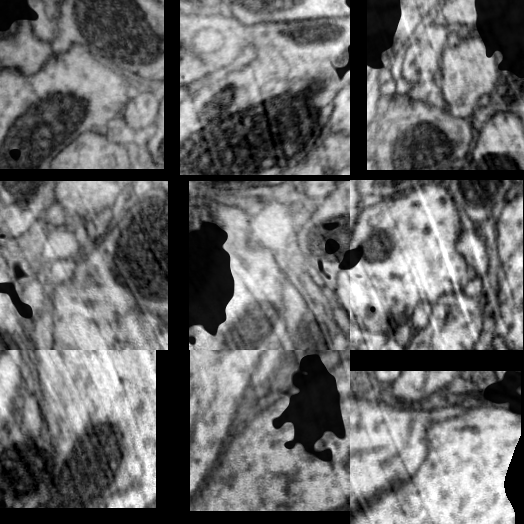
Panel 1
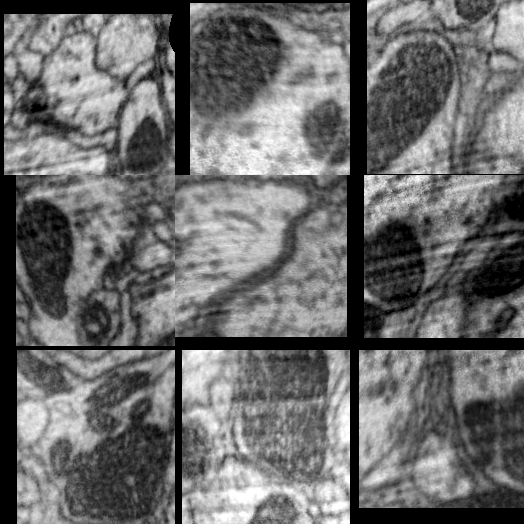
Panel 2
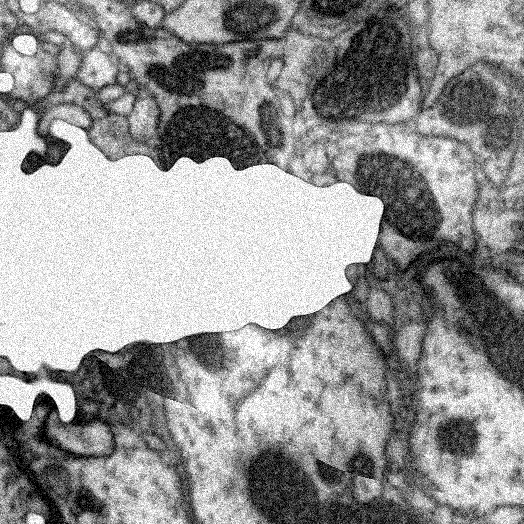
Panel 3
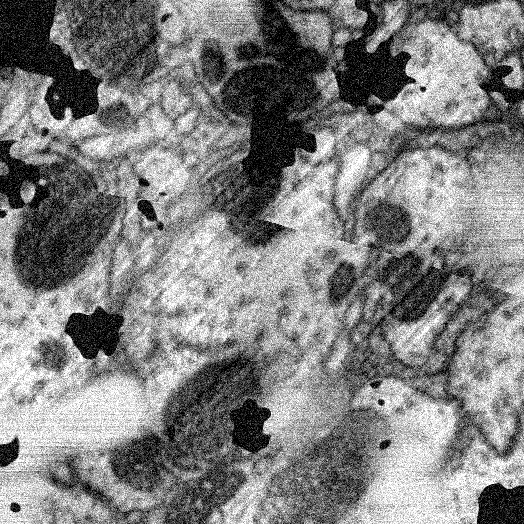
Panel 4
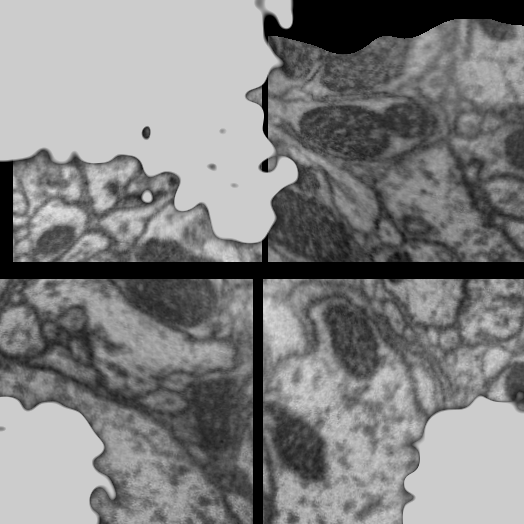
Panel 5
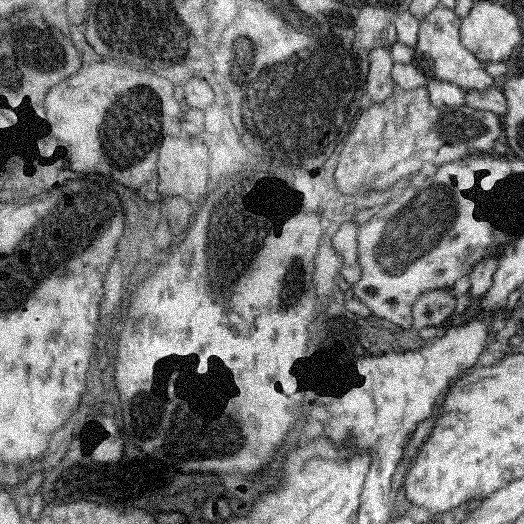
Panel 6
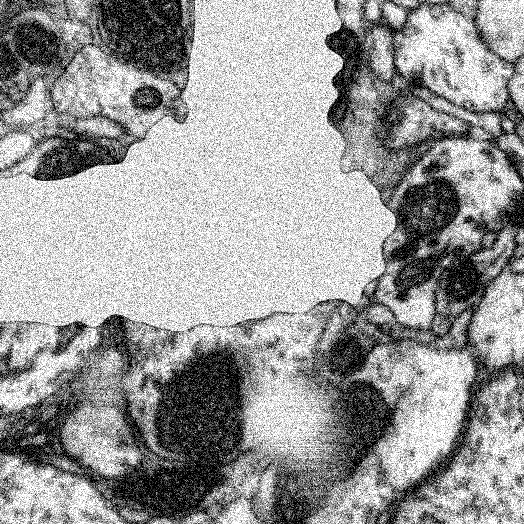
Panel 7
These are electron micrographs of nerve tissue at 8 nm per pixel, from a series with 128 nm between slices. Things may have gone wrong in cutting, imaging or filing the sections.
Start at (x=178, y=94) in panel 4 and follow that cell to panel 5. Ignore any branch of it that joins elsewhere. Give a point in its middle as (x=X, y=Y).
(x=354, y=200)

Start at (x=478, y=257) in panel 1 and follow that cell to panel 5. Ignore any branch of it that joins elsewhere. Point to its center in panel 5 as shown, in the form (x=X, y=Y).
(x=87, y=246)

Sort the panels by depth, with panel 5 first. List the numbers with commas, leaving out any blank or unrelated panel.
5, 1, 3, 6, 2, 7, 4

